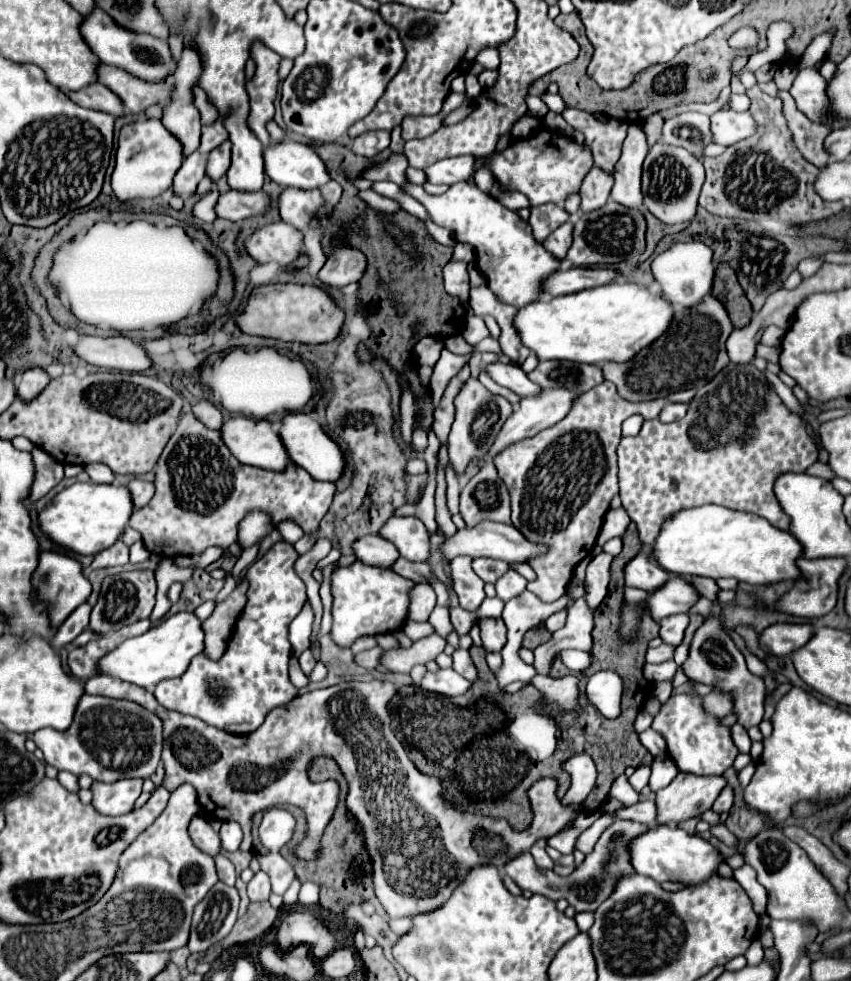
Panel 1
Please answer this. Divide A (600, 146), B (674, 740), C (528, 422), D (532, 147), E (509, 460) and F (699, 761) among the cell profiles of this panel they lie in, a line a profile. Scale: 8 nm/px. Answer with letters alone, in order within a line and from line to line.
A
B F
C
D
E

